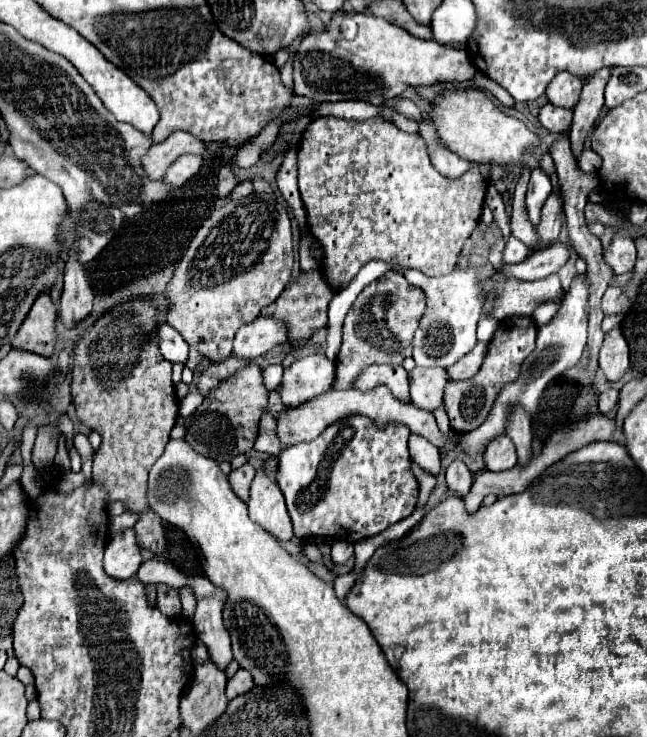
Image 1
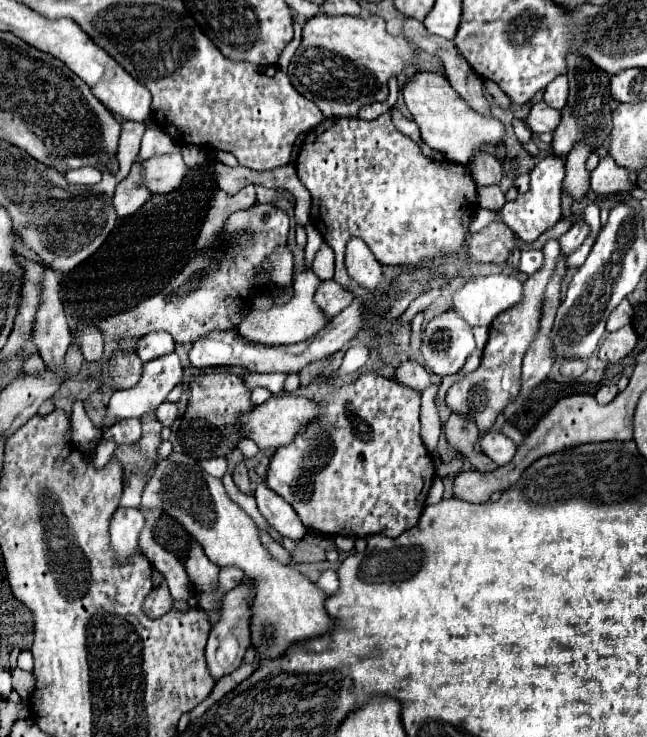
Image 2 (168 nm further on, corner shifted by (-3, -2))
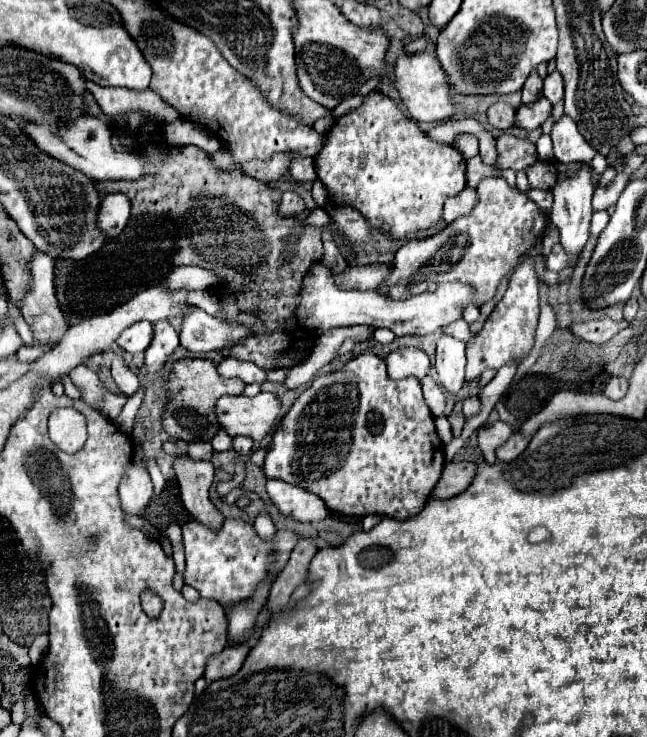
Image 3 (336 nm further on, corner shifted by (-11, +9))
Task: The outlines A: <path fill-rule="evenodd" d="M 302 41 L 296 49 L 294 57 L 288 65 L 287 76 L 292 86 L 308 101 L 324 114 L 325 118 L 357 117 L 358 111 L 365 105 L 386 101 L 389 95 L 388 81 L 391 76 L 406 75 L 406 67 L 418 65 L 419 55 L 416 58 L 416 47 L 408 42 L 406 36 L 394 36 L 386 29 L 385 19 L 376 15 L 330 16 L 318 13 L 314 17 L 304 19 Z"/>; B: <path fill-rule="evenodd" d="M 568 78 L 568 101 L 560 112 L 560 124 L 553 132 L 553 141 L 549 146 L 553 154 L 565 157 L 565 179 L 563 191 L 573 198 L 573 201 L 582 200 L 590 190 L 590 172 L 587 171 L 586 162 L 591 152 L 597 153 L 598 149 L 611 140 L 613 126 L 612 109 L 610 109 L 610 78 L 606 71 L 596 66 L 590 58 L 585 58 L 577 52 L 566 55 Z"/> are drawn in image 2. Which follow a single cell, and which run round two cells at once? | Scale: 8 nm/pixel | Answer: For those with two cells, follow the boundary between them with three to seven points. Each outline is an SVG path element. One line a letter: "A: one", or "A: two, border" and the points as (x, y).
A: one
B: two, border (591, 151), (590, 146), (584, 140), (581, 140), (567, 153), (566, 157)

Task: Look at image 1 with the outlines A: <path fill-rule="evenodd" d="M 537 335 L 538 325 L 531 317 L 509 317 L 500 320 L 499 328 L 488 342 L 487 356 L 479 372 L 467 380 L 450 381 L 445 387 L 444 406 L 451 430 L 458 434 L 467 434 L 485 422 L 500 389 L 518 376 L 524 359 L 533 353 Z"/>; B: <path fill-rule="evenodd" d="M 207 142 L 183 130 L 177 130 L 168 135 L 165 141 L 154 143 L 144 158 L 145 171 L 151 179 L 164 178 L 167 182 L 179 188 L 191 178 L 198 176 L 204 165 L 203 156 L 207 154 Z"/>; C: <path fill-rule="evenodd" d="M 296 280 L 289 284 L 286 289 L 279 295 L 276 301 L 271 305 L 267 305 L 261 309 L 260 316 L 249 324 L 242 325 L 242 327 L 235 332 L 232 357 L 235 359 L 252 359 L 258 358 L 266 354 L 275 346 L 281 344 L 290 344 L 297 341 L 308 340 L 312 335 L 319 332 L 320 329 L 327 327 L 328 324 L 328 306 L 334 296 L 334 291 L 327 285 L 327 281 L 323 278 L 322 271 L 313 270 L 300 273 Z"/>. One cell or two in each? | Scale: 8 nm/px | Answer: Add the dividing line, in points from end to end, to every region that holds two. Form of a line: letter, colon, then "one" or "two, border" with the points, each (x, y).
A: one
B: two, border (202, 156), (190, 153), (182, 154), (164, 172), (164, 177)
C: two, border (260, 316), (277, 319), (285, 328), (285, 341), (287, 343)

